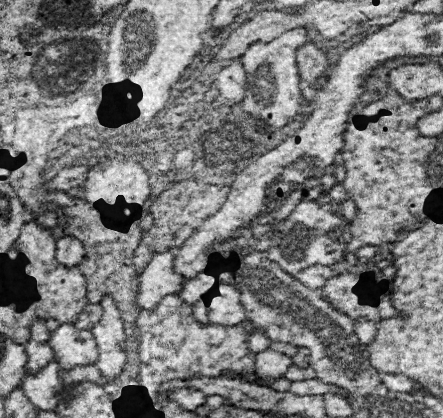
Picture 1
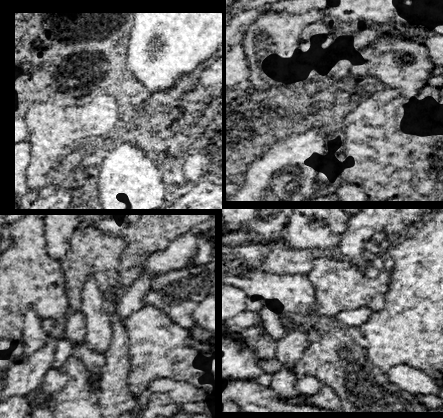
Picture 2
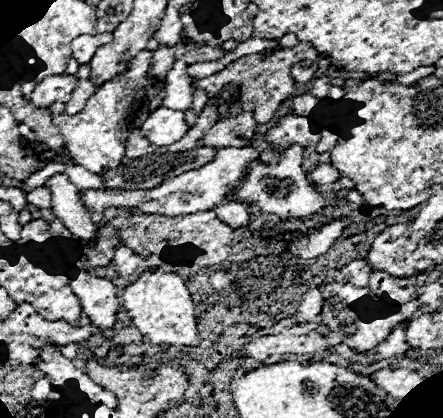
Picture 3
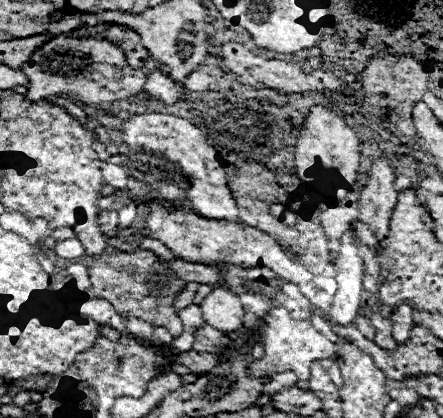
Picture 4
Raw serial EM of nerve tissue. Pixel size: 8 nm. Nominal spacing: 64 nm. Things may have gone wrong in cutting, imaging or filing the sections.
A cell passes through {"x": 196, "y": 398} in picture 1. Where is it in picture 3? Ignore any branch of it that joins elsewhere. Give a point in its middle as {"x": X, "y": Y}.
{"x": 51, "y": 89}

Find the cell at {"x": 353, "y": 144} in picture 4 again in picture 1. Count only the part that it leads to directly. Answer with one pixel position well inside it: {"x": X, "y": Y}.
{"x": 115, "y": 188}

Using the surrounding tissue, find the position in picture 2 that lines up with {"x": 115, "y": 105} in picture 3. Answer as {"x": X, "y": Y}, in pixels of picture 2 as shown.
{"x": 187, "y": 361}

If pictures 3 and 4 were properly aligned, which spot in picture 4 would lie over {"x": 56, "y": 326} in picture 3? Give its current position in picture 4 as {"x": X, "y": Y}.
{"x": 424, "y": 209}

